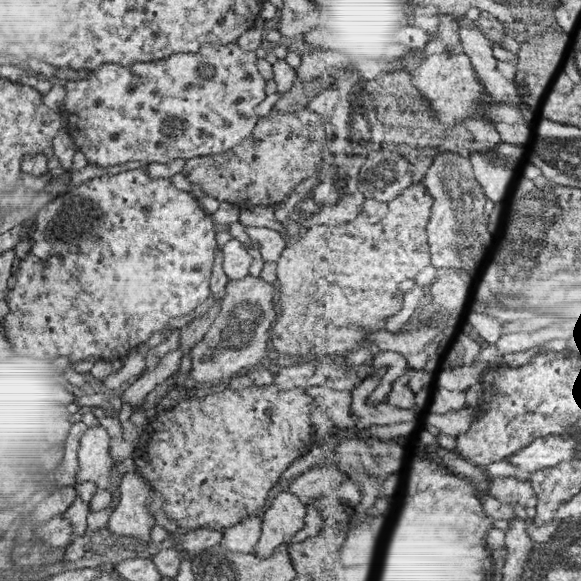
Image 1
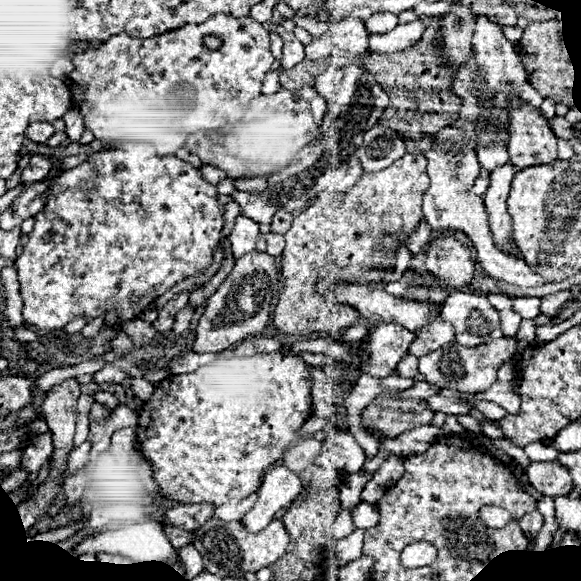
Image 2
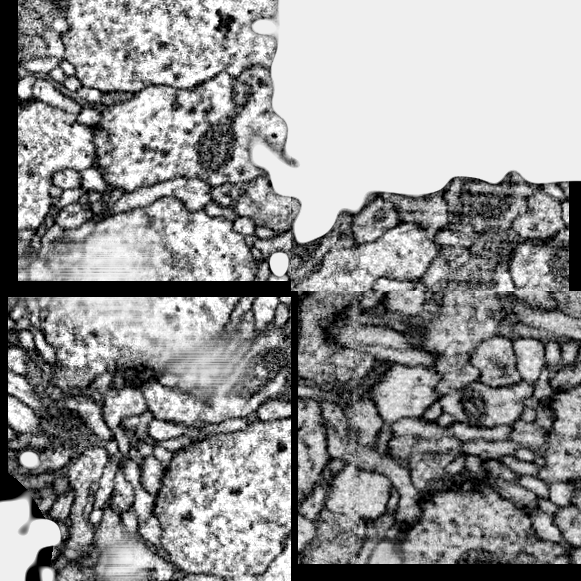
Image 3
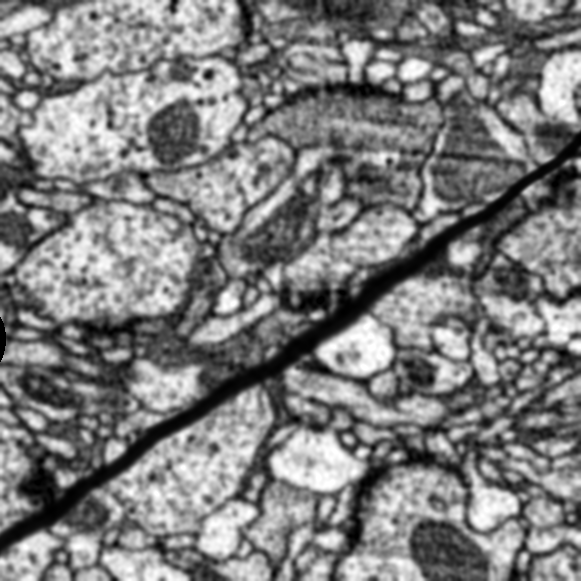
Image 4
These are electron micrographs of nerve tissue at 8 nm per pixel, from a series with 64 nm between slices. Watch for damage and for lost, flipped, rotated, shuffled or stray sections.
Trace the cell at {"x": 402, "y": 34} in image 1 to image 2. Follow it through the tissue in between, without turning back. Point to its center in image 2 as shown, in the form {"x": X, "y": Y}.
{"x": 425, "y": 9}

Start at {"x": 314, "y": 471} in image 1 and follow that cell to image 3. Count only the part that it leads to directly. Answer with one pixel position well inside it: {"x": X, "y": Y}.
{"x": 313, "y": 506}

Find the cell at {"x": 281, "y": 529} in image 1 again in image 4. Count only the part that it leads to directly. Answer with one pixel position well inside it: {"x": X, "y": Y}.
{"x": 220, "y": 538}

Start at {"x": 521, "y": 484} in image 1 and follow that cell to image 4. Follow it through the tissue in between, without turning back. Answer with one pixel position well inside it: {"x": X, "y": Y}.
{"x": 545, "y": 513}

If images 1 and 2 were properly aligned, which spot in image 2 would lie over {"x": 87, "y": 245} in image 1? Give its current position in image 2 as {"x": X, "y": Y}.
{"x": 95, "y": 214}

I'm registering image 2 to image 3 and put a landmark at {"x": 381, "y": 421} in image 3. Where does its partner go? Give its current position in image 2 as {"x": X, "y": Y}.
{"x": 358, "y": 379}

